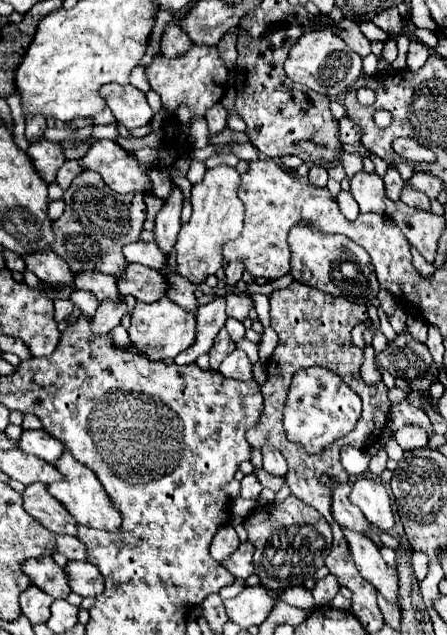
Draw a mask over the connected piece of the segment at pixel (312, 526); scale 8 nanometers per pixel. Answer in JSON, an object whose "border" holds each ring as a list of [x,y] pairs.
{"border":[[[294,495],[282,503],[256,507],[244,519],[244,529],[248,541],[254,545],[254,575],[272,591],[304,585],[306,579],[312,579],[324,565],[326,553],[330,553],[332,545],[332,529],[328,521],[322,521],[322,515],[314,507],[298,501]]]}

